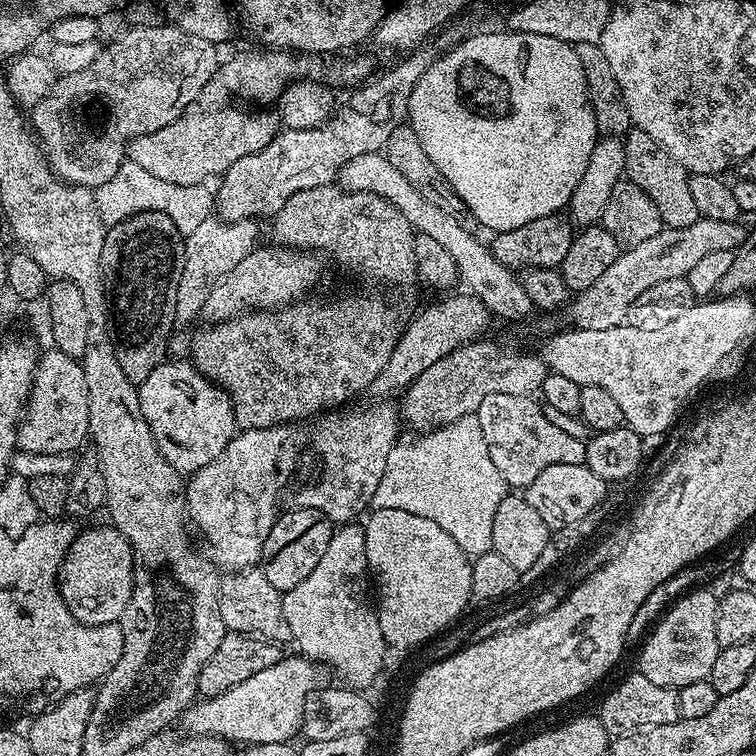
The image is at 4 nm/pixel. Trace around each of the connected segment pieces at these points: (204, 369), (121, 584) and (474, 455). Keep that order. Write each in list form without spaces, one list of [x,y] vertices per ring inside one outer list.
[[[332,184],[318,186],[294,194],[294,198],[290,198],[290,202],[286,202],[286,206],[282,206],[282,210],[278,210],[278,214],[271,221],[271,224],[272,236],[276,239],[273,241],[277,245],[295,250],[315,250],[325,257],[327,257],[326,255],[333,256],[342,267],[349,268],[358,279],[373,284],[376,289],[373,292],[366,293],[365,296],[340,296],[337,300],[326,301],[325,304],[297,302],[279,310],[264,310],[259,314],[249,315],[247,318],[233,318],[223,320],[220,324],[204,326],[204,329],[192,340],[190,362],[205,378],[228,393],[229,398],[232,400],[232,409],[236,414],[237,425],[241,429],[292,426],[295,420],[304,420],[307,416],[314,415],[315,412],[324,412],[327,408],[344,404],[347,400],[354,399],[359,392],[367,393],[371,389],[374,378],[378,378],[378,374],[382,374],[382,370],[390,362],[390,356],[394,354],[396,343],[400,341],[400,336],[404,333],[404,329],[413,315],[414,309],[412,310],[412,307],[416,304],[415,284],[418,284],[418,277],[416,263],[414,262],[414,242],[417,233],[414,231],[412,224],[406,222],[406,214],[399,212],[393,204],[386,202],[384,198],[378,198],[376,194],[370,194],[369,192],[346,192],[343,188]]]
[[[114,527],[88,528],[72,541],[60,565],[60,597],[74,618],[90,626],[115,624],[124,615],[132,593],[132,547]]]
[[[475,415],[453,424],[423,433],[413,444],[397,446],[386,462],[386,474],[378,482],[371,502],[373,509],[406,510],[418,518],[438,522],[460,549],[470,558],[492,551],[494,510],[506,494],[506,485],[498,466],[490,459],[490,450]]]

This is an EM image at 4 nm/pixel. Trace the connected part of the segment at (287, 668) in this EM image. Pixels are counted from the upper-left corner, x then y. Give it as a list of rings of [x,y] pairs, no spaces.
[[[285,655],[270,670],[261,670],[254,674],[254,678],[246,678],[246,682],[238,682],[238,686],[230,686],[226,694],[209,696],[193,703],[189,712],[185,711],[182,716],[185,733],[195,736],[217,736],[219,740],[235,742],[240,746],[253,744],[286,744],[293,738],[292,735],[299,733],[304,726],[304,713],[308,707],[310,697],[317,691],[316,671],[317,665],[303,655]]]

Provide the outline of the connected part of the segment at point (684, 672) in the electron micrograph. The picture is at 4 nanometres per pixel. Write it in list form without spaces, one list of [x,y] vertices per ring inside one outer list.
[[[689,590],[658,620],[654,627],[644,636],[640,649],[640,664],[638,670],[650,682],[658,686],[675,688],[690,686],[690,682],[708,679],[714,666],[714,658],[718,658],[721,647],[718,642],[718,606],[717,593]]]

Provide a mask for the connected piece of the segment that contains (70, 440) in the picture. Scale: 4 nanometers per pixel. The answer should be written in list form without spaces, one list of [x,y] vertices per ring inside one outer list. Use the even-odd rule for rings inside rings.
[[[55,350],[41,355],[36,367],[36,377],[32,379],[32,393],[19,421],[16,443],[25,452],[34,454],[58,454],[59,452],[75,453],[76,447],[83,440],[89,439],[88,423],[90,422],[90,394],[86,390],[86,374],[83,363],[70,354],[62,354]]]

